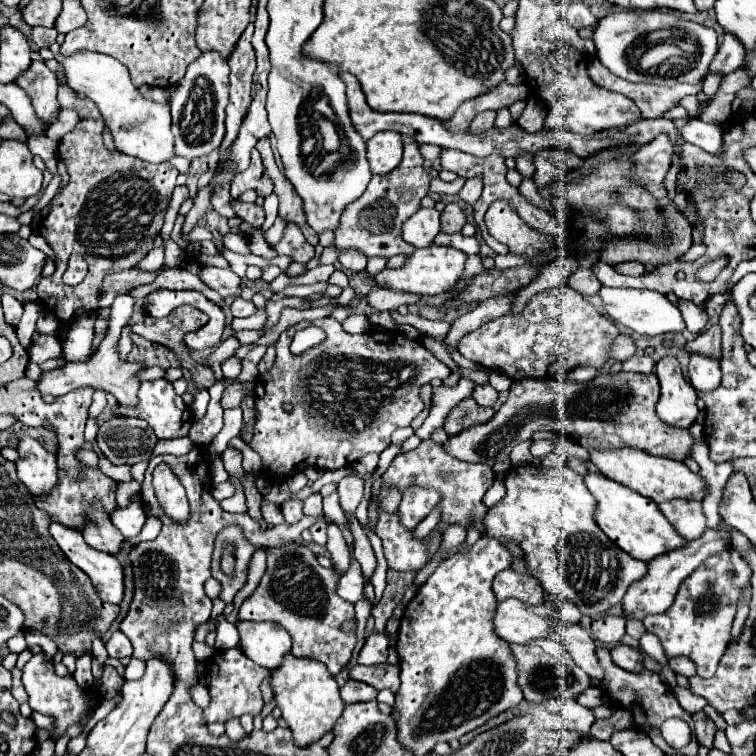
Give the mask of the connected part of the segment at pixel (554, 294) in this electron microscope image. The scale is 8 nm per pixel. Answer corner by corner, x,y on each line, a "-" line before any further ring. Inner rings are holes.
566,287
558,295
558,289
546,289
534,295
522,313
498,317
468,333
460,341
460,353
512,381
552,379
584,365
602,369
610,359
608,353
618,333
616,323
578,291

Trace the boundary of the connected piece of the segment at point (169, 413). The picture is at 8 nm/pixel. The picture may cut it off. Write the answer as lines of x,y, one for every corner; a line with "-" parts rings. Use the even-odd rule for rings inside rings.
164,379
142,381
138,401
140,403
136,409
124,409
118,405
114,407
114,413
126,417
140,417
148,421
158,439
188,435
194,417
190,407
182,401
182,397
174,393
172,383

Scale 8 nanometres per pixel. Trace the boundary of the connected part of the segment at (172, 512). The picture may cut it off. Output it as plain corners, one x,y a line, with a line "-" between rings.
160,463
154,469
152,485
154,485
156,501
158,501
160,509
172,519
172,523
176,523
176,525
188,523
190,505
186,499
186,491
184,491
180,479
174,475
170,465

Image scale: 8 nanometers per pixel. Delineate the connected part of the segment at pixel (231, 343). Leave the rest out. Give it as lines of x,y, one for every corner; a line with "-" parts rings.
226,339
226,341
222,341
218,347
216,347
216,351
212,353
212,357
208,359
208,365
212,367
212,371
214,371
214,375
216,375
216,379
220,381
220,379
224,379
222,377
222,371
220,371
220,363
224,361
224,359
228,359
230,355
234,355
234,351
240,347
240,341
238,339

